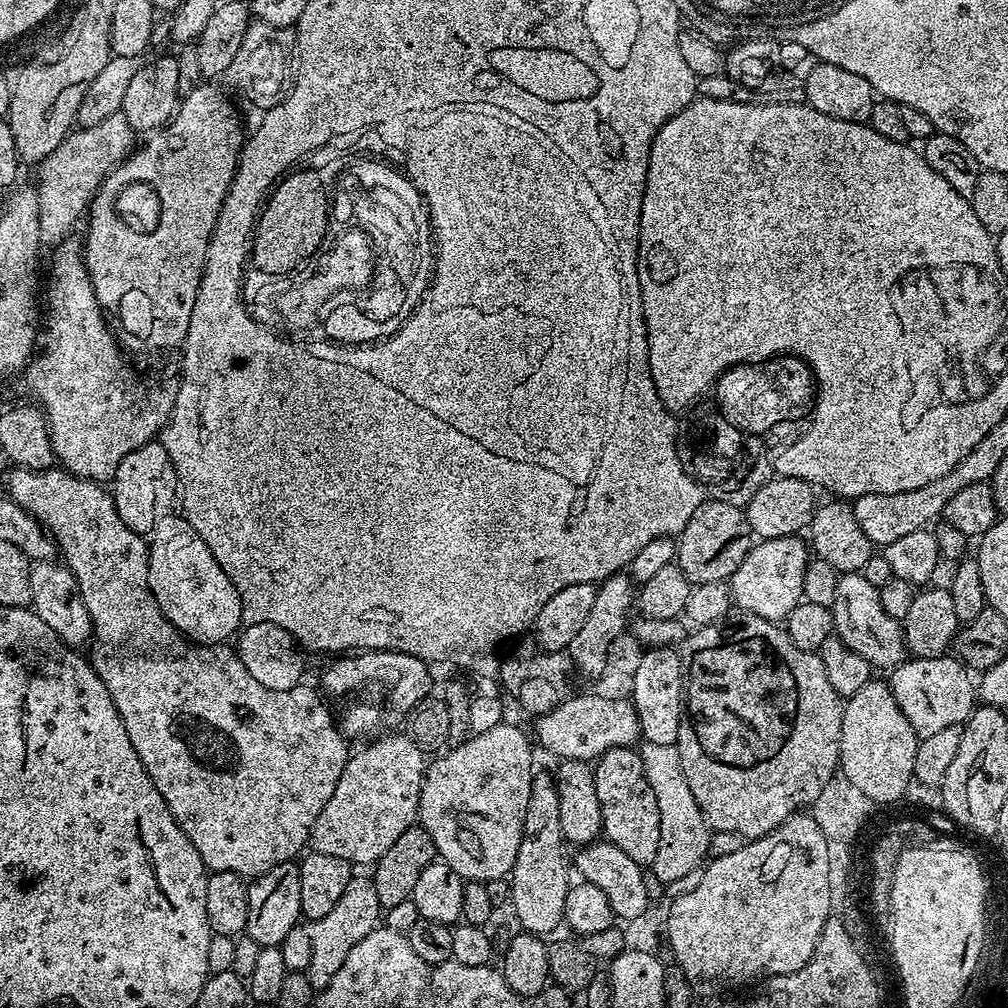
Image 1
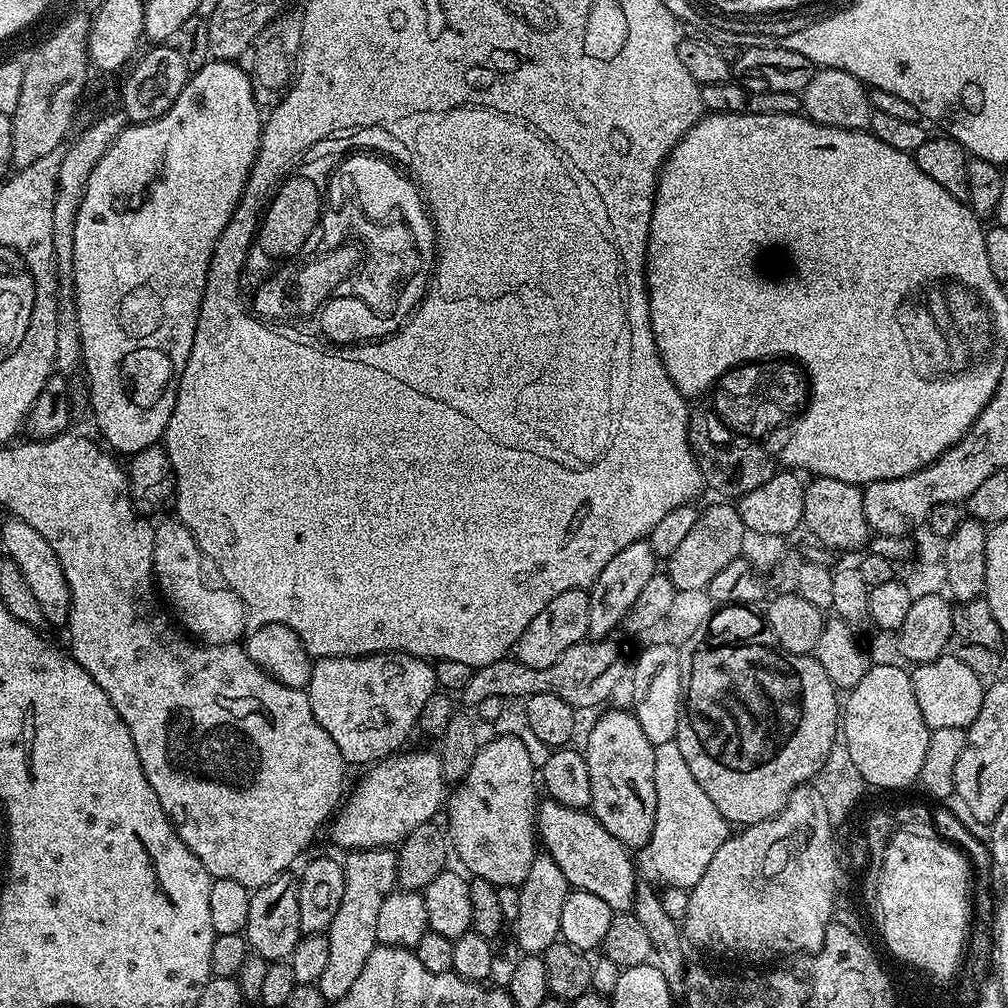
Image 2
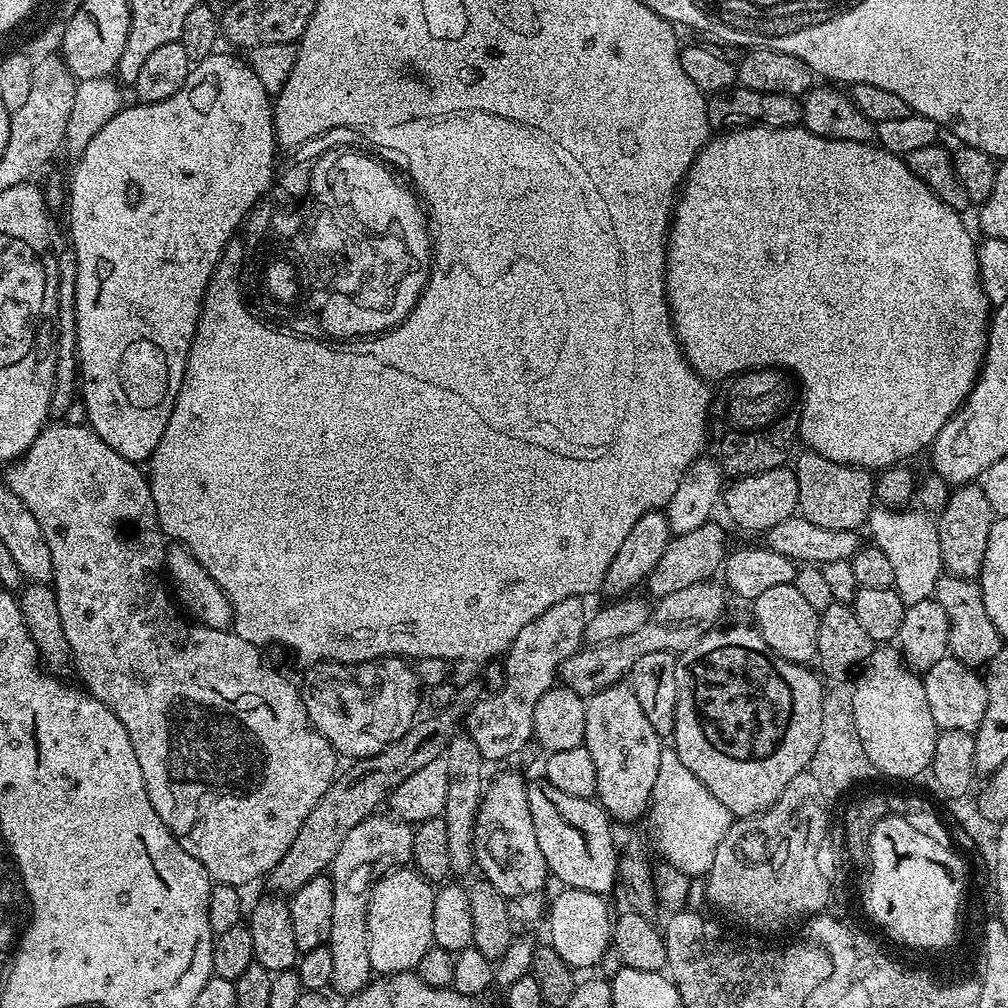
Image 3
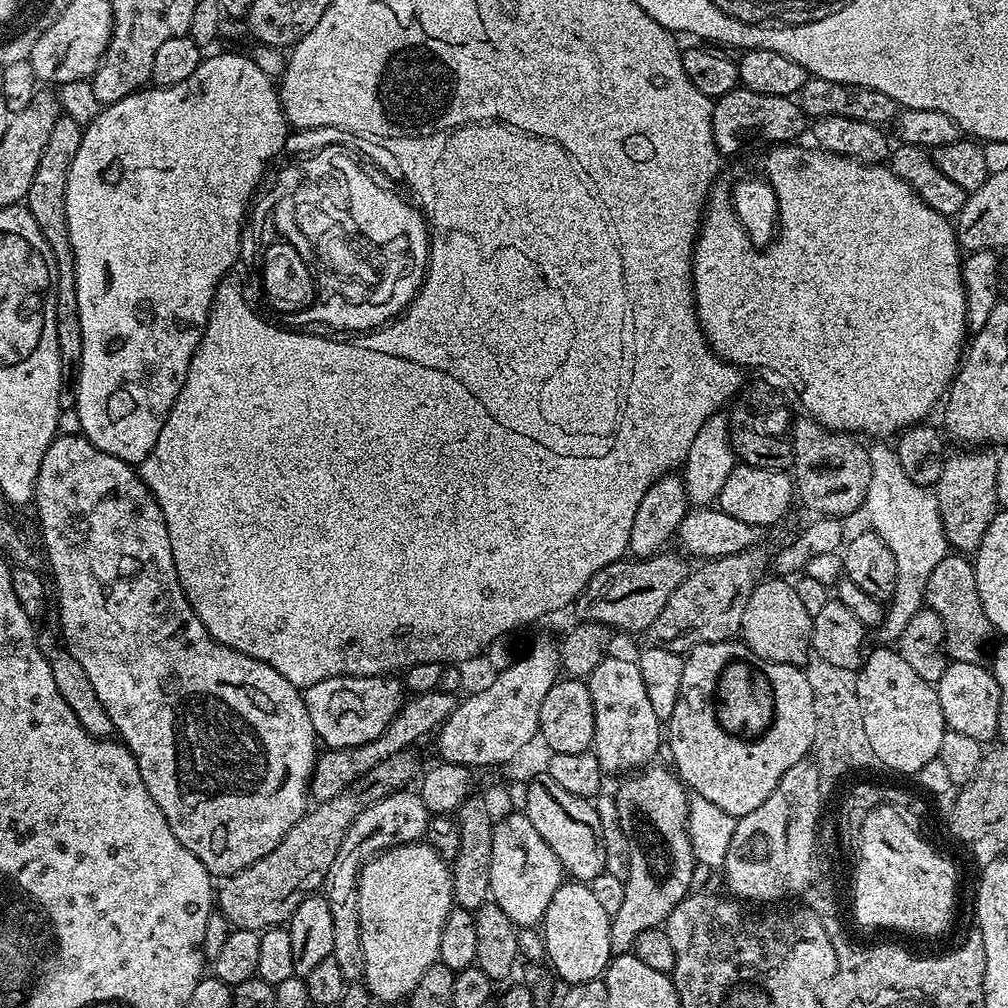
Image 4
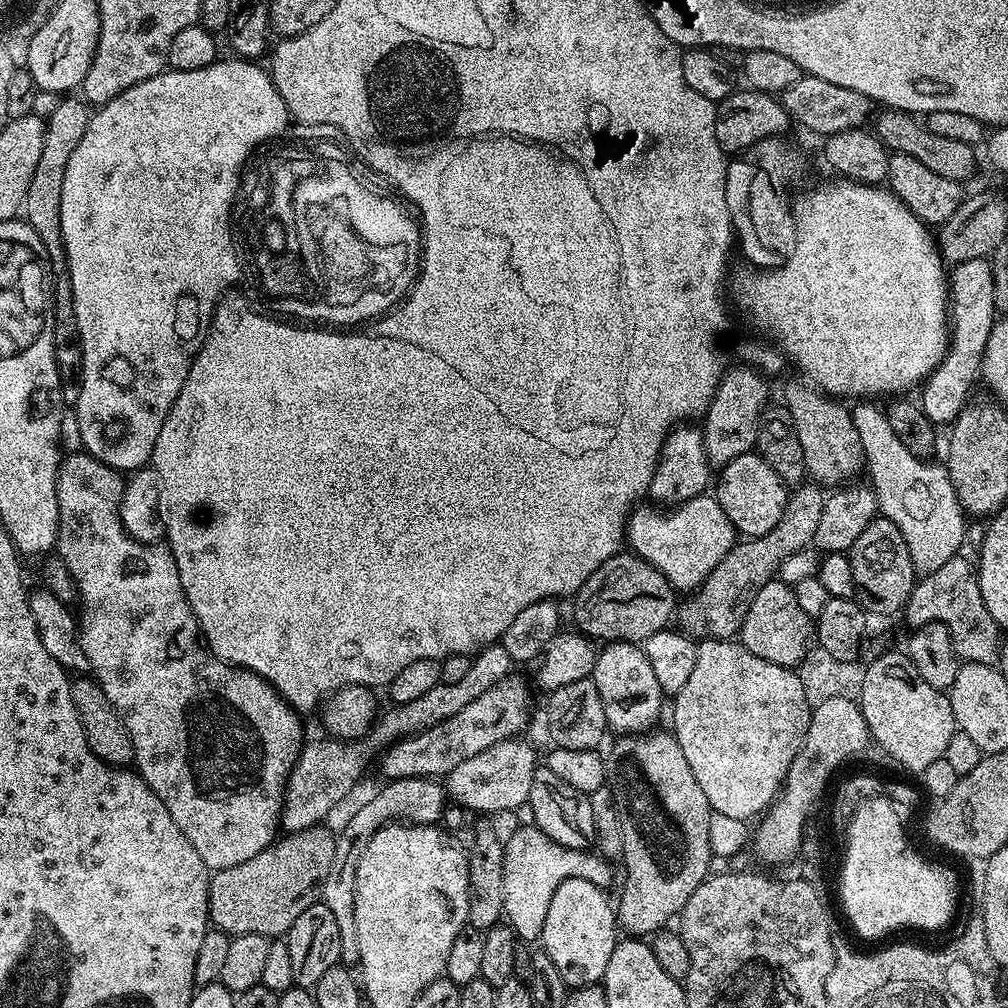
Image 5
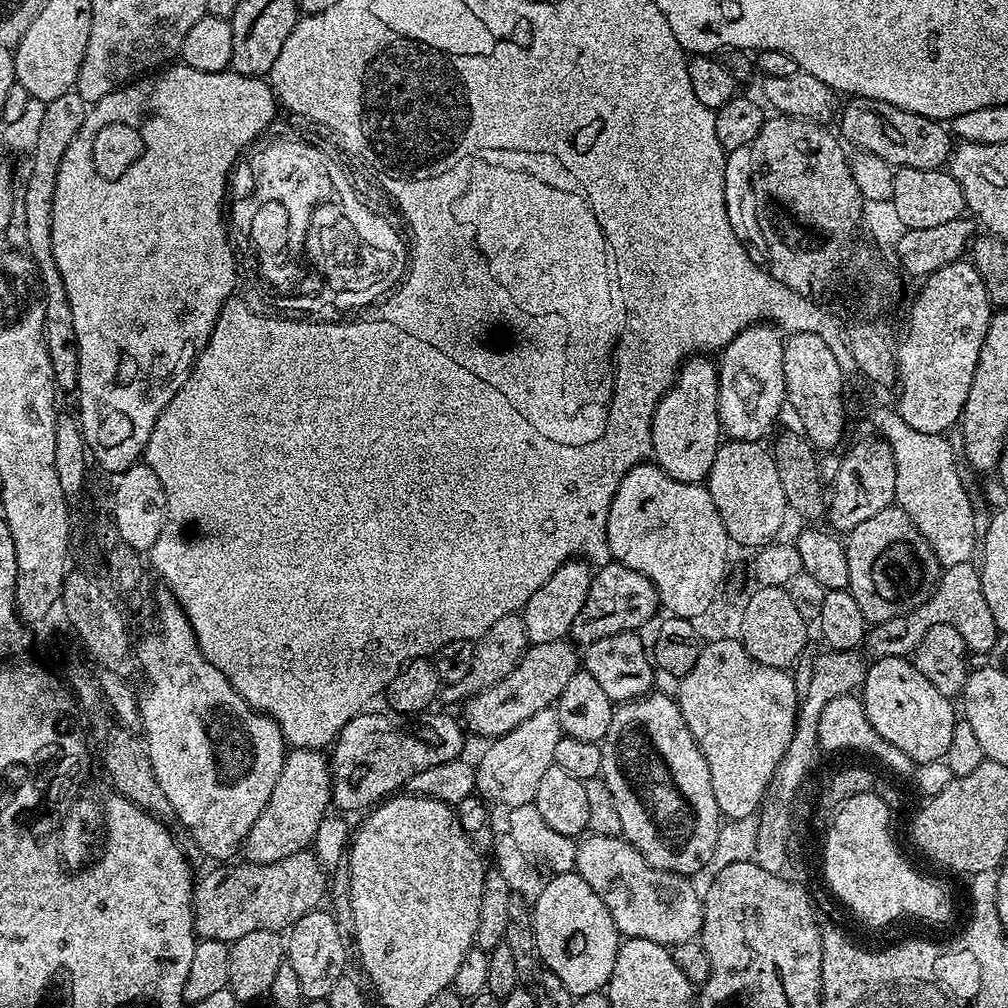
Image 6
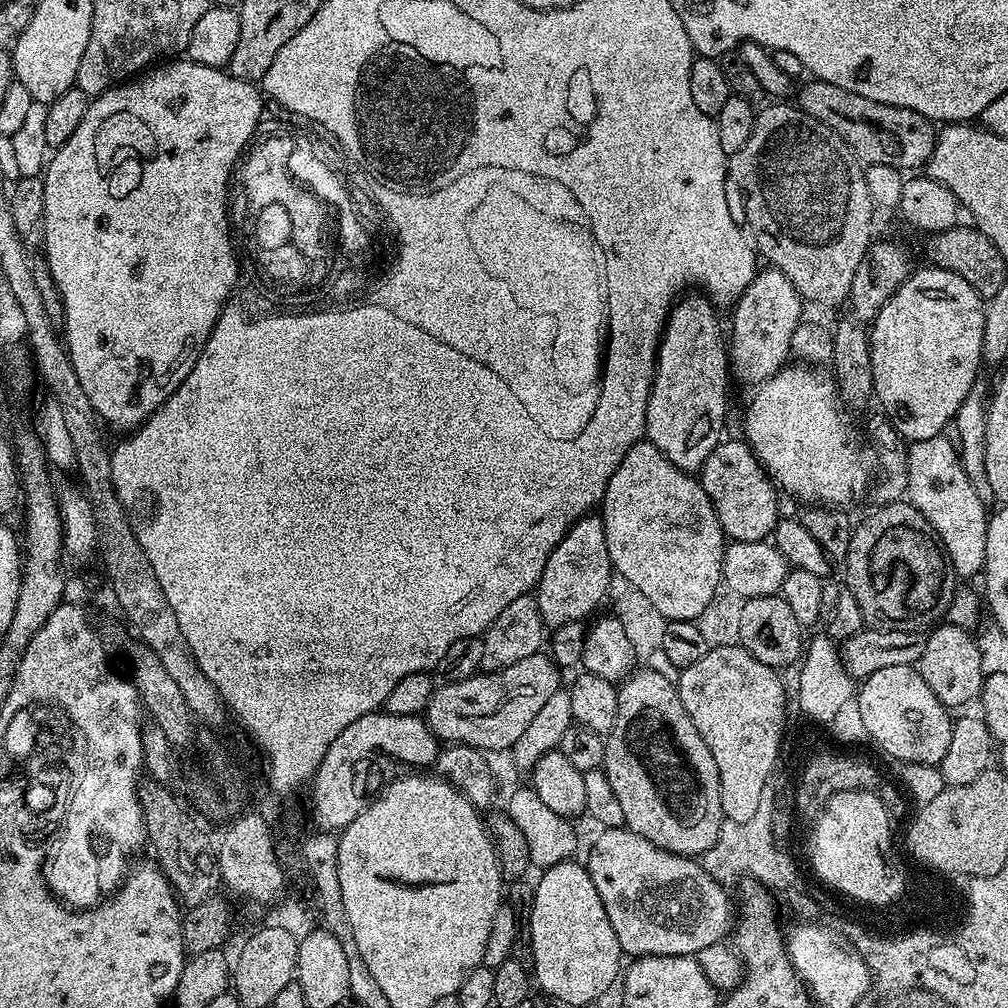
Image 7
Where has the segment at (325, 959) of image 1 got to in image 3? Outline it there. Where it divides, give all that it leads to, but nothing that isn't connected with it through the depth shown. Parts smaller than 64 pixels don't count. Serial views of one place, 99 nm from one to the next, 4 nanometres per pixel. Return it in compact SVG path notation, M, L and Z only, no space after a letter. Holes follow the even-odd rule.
M373 814L367 816L350 834L342 841L342 847L338 854L334 854L334 862L330 869L332 877L332 889L334 890L334 922L330 922L330 938L326 947L334 957L334 978L332 979L331 991L336 991L340 998L347 998L358 994L373 979L374 973L370 966L370 949L366 946L366 914L372 888L384 875L392 872L395 868L407 865L412 859L414 850L413 825L407 820L399 819L391 814Z

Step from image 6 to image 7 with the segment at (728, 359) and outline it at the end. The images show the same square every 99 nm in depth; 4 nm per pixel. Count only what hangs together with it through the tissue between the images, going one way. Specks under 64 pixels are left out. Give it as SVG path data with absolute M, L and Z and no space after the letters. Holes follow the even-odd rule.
M768 266L757 271L756 277L737 299L732 312L730 332L730 372L744 384L759 386L789 363L792 335L802 323L805 305L790 278L779 269Z

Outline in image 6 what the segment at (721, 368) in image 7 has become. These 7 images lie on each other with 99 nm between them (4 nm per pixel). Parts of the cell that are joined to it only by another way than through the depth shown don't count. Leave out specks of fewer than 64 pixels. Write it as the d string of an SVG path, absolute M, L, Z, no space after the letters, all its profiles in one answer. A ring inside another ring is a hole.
M707 355L689 356L680 365L676 381L657 402L652 415L651 455L654 463L678 482L704 484L710 474L710 466L714 466L714 454L721 446L717 367L717 361Z

